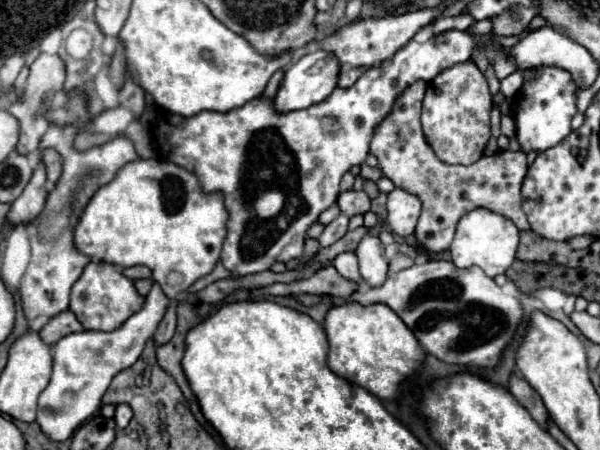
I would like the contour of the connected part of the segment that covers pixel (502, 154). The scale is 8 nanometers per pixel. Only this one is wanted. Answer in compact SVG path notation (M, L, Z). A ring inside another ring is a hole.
M417 80L407 86L395 100L391 112L375 126L369 150L379 160L379 166L387 178L395 182L423 202L415 238L423 250L435 254L447 250L459 218L473 208L489 208L505 218L513 220L519 230L529 230L525 212L521 210L521 184L527 174L525 152L499 150L493 156L481 156L469 166L451 166L441 162L421 132L421 102L425 98L427 82Z

